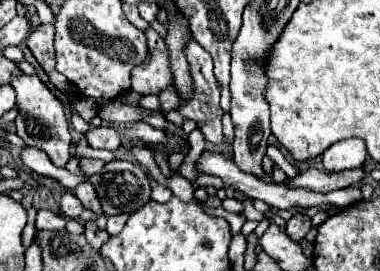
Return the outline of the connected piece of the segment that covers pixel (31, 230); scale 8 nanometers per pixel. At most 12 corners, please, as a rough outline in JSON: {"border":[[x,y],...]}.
{"border":[[37,210],[27,211],[27,223],[22,232],[22,244],[27,249],[37,229]]}

